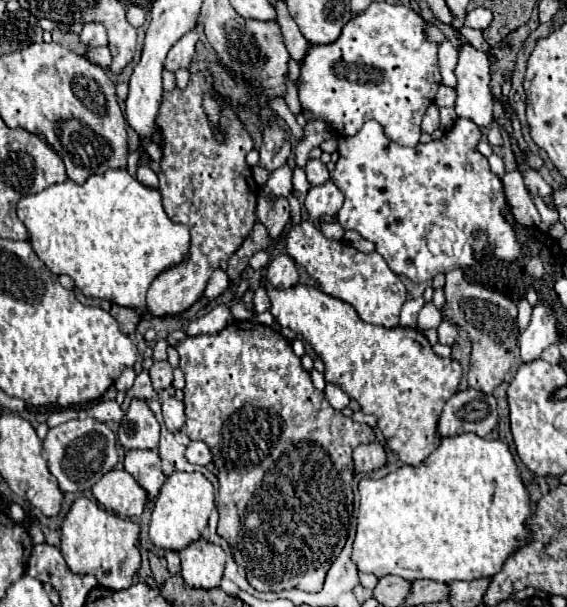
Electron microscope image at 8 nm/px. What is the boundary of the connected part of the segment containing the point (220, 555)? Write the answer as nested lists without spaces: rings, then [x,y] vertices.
[[[199,539],[185,547],[183,551],[179,551],[179,557],[185,585],[193,589],[219,587],[225,569],[225,553],[219,545]]]

